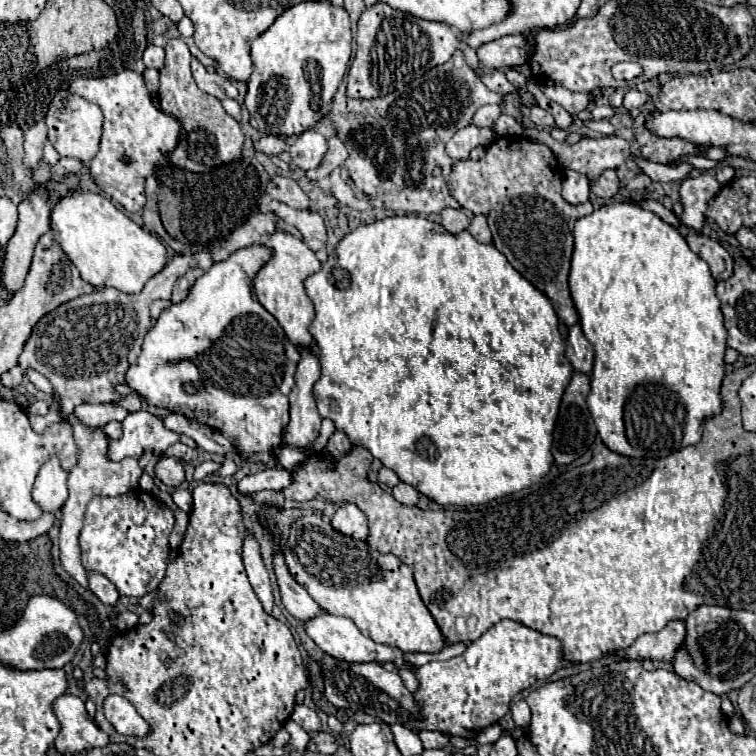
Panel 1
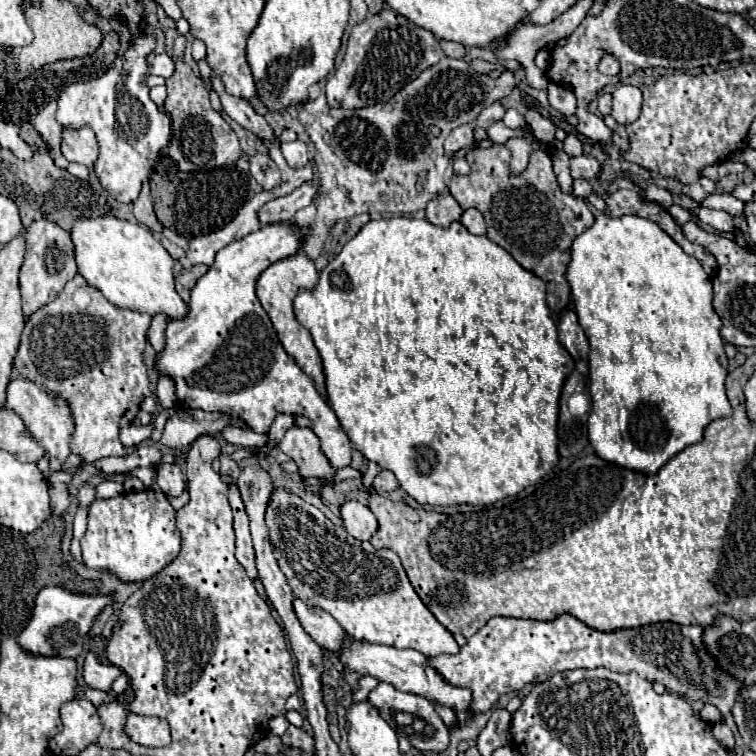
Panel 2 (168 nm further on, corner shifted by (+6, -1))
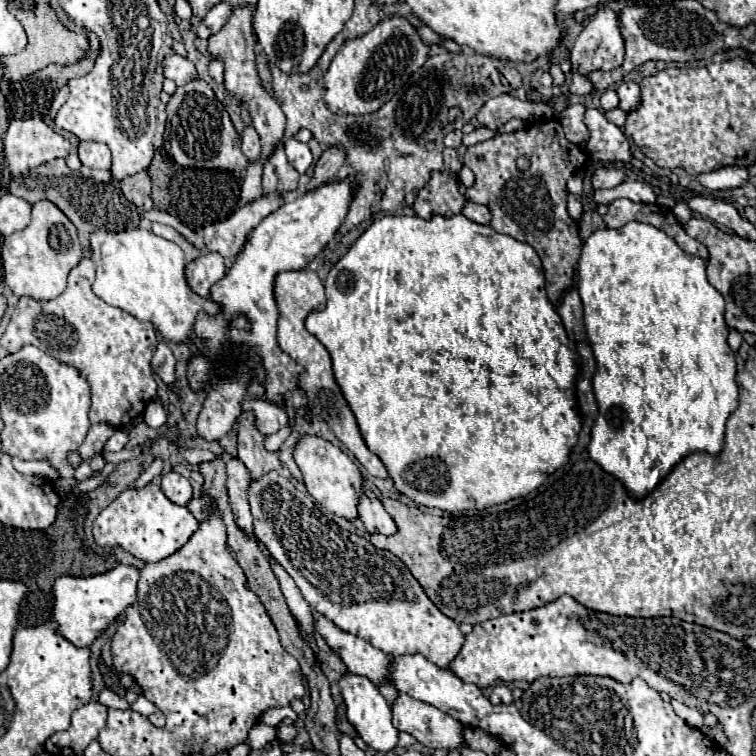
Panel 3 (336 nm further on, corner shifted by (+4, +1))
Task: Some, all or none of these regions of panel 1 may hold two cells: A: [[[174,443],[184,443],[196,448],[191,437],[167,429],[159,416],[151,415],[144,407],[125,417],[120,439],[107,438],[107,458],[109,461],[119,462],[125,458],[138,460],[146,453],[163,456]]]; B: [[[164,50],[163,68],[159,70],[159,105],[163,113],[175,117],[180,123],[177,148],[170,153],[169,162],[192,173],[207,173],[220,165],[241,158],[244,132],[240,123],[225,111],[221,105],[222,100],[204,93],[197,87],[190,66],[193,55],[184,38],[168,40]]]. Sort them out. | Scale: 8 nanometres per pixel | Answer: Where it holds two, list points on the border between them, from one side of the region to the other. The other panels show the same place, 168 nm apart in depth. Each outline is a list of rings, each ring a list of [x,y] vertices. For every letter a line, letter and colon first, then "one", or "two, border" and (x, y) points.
A: one
B: one

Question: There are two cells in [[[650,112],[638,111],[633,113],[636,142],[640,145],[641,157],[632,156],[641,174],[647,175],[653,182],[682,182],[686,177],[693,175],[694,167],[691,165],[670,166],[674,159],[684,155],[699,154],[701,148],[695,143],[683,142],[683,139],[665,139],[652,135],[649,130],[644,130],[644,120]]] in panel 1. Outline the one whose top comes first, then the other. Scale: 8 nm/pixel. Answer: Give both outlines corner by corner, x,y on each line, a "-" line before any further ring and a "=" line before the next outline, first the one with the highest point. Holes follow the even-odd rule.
638,111
633,113
634,130
636,142
640,145
641,155
654,163
664,165
671,164
674,159
684,155
699,154
701,148
695,143
683,142
683,139
665,139
652,135
649,130
644,130
644,120
650,116
650,112
=
632,156
632,159
641,169
641,174
647,175
653,182
682,182
683,179
694,173
694,167
687,164
673,167
670,164
654,163
654,161
649,161
643,156

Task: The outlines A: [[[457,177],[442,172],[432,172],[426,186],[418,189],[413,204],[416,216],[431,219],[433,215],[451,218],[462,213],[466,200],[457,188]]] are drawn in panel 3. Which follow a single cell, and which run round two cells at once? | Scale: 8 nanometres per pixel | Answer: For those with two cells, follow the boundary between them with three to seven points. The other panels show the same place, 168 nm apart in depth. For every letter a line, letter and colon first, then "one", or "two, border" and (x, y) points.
A: one

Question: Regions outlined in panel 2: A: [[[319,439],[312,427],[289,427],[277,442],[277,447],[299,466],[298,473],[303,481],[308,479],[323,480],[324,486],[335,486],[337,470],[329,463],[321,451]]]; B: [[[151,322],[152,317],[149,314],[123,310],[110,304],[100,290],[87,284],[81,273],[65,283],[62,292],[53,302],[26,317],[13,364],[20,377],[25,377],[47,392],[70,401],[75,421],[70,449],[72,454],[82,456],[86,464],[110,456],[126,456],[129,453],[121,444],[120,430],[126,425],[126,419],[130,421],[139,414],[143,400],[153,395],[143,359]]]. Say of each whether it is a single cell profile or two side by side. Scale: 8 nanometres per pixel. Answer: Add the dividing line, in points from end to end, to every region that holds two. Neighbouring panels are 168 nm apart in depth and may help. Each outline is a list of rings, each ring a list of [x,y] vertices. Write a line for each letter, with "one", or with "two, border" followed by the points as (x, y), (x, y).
A: one
B: one

